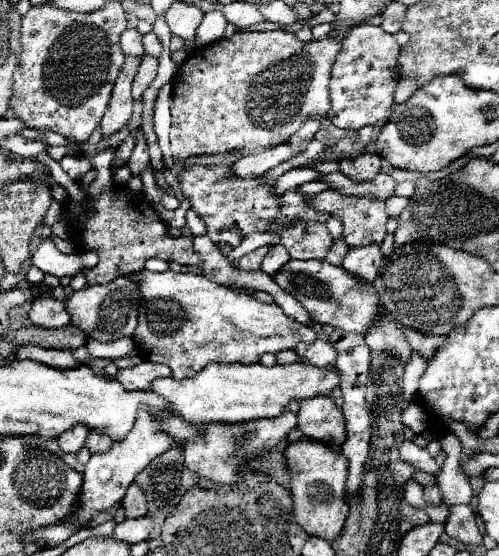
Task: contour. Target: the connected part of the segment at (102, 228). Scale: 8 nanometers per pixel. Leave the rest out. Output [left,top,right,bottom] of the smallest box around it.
[61,183,203,285]

